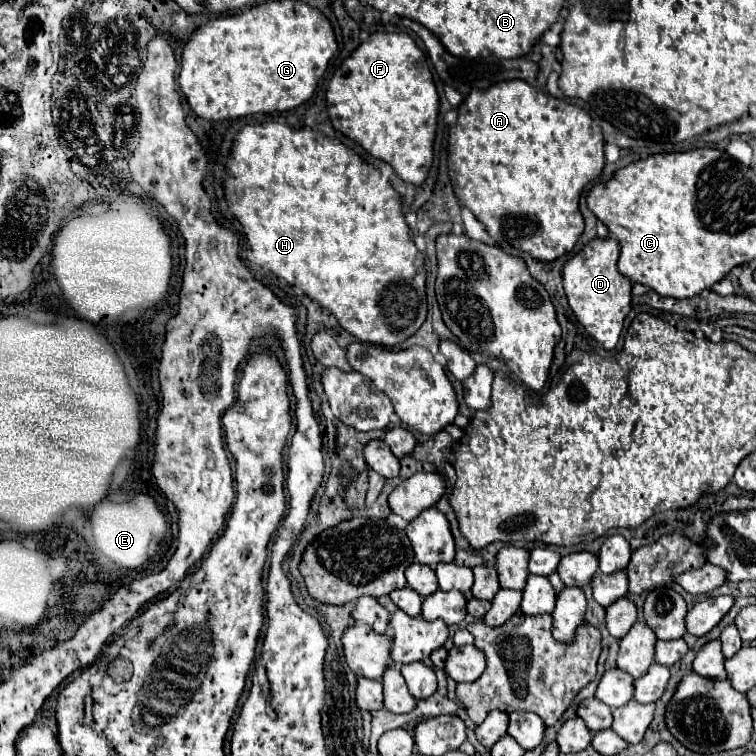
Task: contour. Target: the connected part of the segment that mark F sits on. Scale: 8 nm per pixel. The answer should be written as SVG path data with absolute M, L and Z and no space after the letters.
M374 33L364 41L348 59L342 61L334 73L326 91L328 115L340 133L360 143L372 157L382 159L394 167L394 171L412 185L422 185L434 161L434 139L438 125L440 97L428 69L424 51L406 33Z

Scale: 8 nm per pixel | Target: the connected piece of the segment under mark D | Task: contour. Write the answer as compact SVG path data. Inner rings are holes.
M612 235L606 239L596 237L580 253L568 259L562 271L564 291L576 319L598 343L604 345L604 349L616 347L624 327L624 319L632 309L632 283L628 277L624 277L618 271L618 265L616 265L618 253L620 253L620 247L616 237Z

